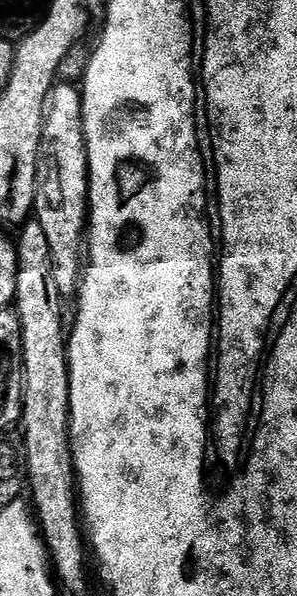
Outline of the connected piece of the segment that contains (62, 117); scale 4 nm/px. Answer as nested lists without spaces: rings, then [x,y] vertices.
[[[56,82],[45,97],[43,106],[43,139],[39,143],[39,177],[35,181],[34,222],[45,229],[53,261],[53,281],[57,281],[60,296],[74,296],[81,278],[81,256],[85,251],[85,224],[89,218],[87,188],[87,142],[83,136],[83,92],[74,83]]]

